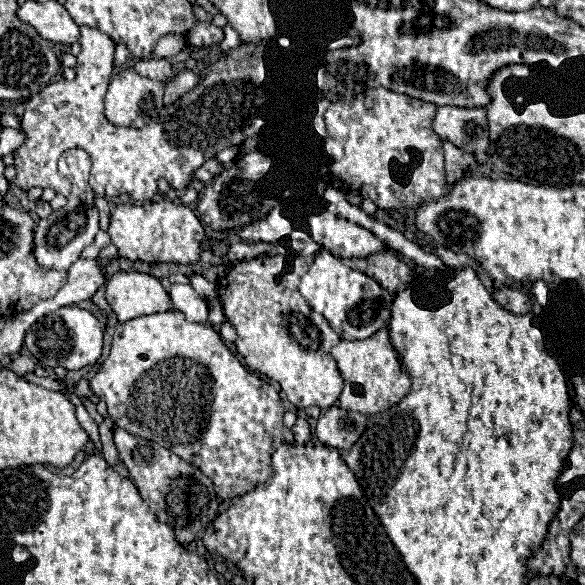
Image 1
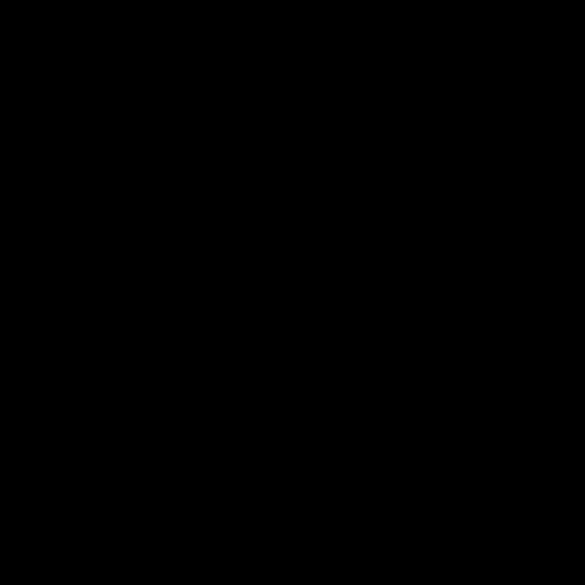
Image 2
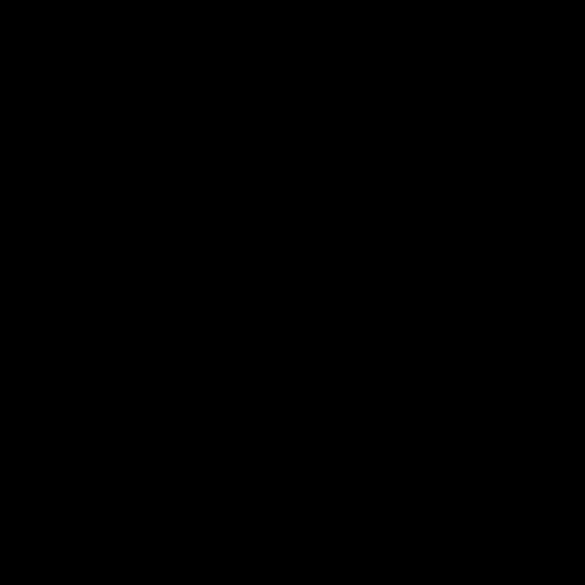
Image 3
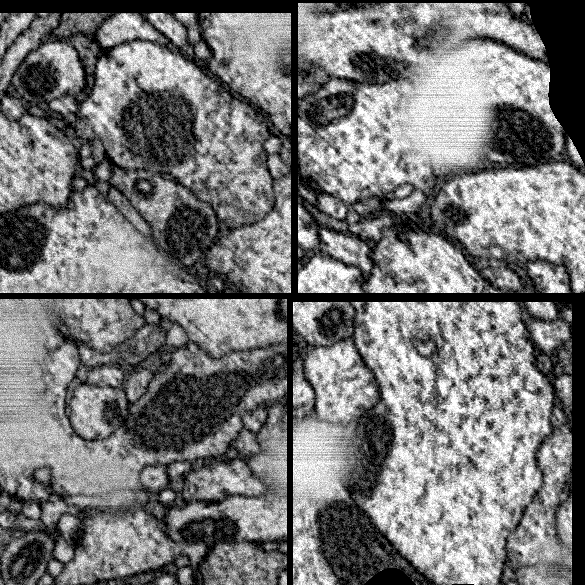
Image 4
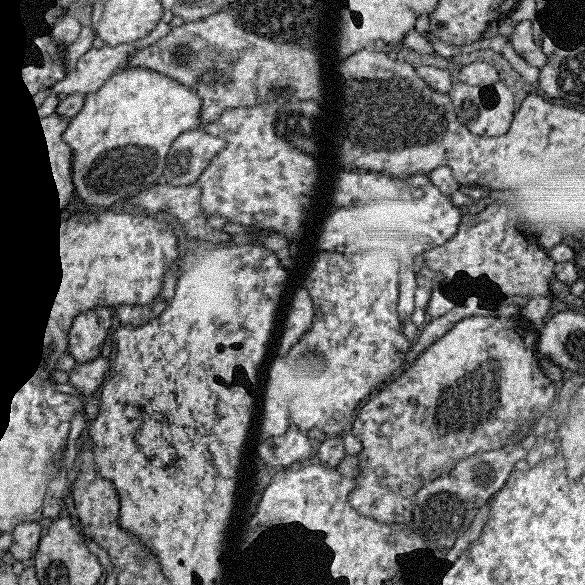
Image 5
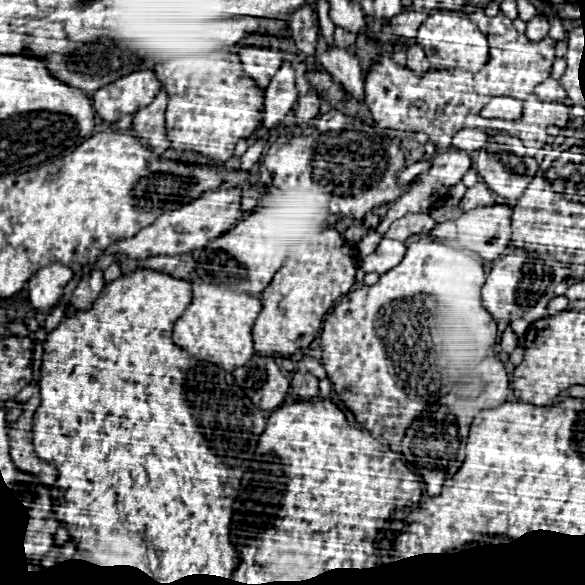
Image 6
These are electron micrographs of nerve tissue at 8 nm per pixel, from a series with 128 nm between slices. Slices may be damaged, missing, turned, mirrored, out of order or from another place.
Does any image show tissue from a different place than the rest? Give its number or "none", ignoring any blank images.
none

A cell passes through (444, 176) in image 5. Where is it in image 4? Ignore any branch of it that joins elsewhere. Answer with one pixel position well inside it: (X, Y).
(153, 479)

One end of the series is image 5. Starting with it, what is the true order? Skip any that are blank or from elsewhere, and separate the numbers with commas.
5, 4, 1, 6

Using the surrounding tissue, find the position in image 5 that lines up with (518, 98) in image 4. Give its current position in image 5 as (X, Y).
(102, 144)

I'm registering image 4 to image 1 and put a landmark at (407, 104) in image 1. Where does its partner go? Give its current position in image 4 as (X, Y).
(381, 98)

